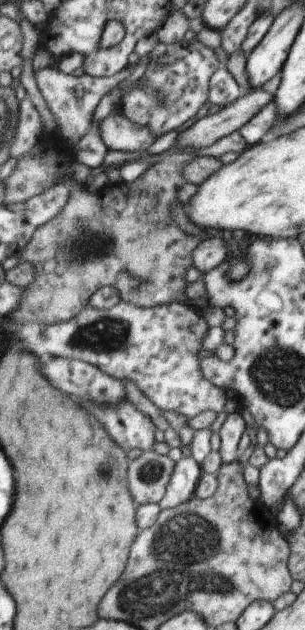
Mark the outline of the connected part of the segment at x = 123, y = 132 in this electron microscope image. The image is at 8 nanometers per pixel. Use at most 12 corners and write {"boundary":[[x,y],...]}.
{"boundary":[[112,113],[99,123],[108,150],[144,152],[157,139]]}

